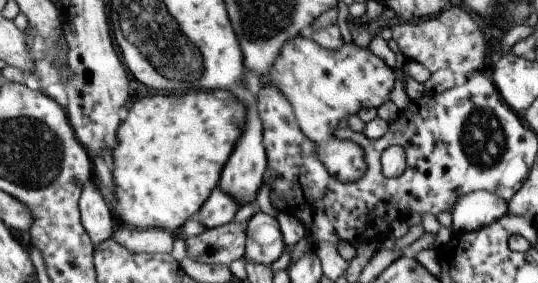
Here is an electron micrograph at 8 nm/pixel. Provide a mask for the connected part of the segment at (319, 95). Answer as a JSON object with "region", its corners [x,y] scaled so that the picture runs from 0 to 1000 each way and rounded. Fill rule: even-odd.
{"region":[[[554,120],[524,155],[493,283],[533,346],[552,449],[587,516],[591,558],[613,622],[628,643],[669,636],[680,601],[677,537],[654,498],[621,484],[617,459],[651,403],[673,382],[701,385],[723,353],[736,283],[732,244],[699,205],[686,170],[669,170],[656,148],[638,152],[628,177],[606,177]]]}

